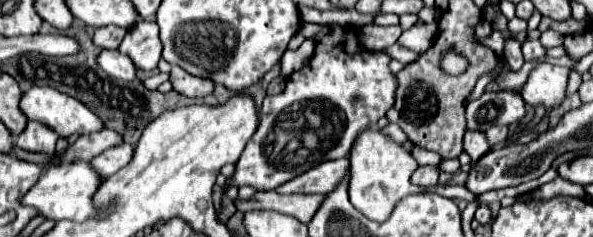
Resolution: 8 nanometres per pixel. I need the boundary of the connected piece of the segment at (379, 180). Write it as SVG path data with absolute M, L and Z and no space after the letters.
M366 129L362 133L358 133L358 137L354 139L352 151L348 155L350 159L350 183L348 183L348 197L350 203L368 219L372 221L386 221L392 213L392 209L396 207L396 203L400 199L404 199L406 195L412 193L440 193L442 197L450 199L464 199L467 202L472 202L476 196L470 191L464 189L462 185L454 187L446 187L446 185L434 185L434 187L416 187L410 183L410 175L416 171L418 163L412 157L410 151L406 151L400 143L394 143L386 133L382 133L380 129Z

